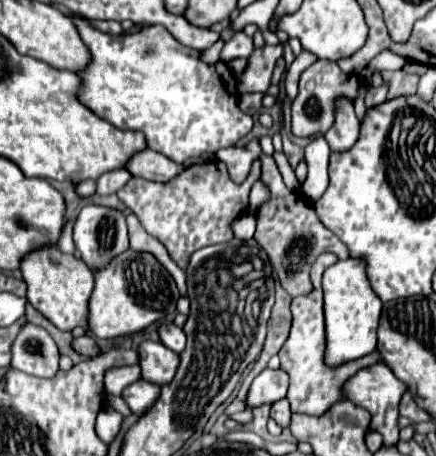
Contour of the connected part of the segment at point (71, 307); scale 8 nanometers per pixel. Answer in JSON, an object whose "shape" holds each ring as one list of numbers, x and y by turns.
{"shape":[[50,245,38,251,30,251,30,255,22,259,20,271,28,287,28,303,36,311,40,311,50,323,54,323,62,331,72,331,74,327,84,327,88,323,88,299,94,289,94,275,90,267,82,263,82,259,62,253,58,245]]}

